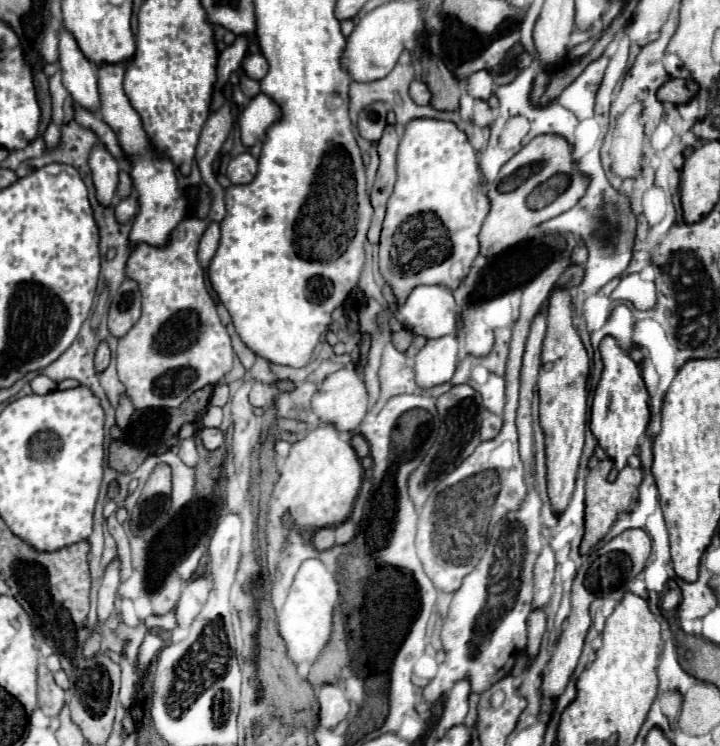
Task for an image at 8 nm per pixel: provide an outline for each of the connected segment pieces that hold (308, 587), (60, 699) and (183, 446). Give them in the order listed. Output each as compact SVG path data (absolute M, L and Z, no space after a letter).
M307 560L301 564L287 600L281 608L279 616L279 634L285 640L287 656L297 664L297 656L301 656L301 662L315 662L317 656L323 652L331 638L333 630L333 610L339 600L339 586L335 580L335 574L327 570L327 566L319 560Z
M45 664L39 666L39 708L47 714L47 716L59 716L59 712L63 710L63 706L67 704L67 696L65 690L61 690L55 680L53 674L47 670Z
M189 438L189 440L183 440L179 442L179 458L187 464L187 466L197 466L199 462L199 452L197 452L197 446L195 446L195 440Z

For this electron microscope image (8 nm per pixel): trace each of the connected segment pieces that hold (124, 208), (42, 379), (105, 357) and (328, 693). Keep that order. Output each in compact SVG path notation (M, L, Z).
M135 196L119 200L119 204L115 206L115 218L119 218L119 222L131 220L135 216L135 212L137 212L137 198Z
M37 376L31 384L33 384L33 392L35 394L49 394L49 392L57 390L57 384L47 376Z
M101 342L97 348L97 354L95 354L95 372L101 374L109 366L109 360L111 360L109 346L107 346L107 342Z
M327 684L319 690L319 704L319 724L323 728L335 728L349 714L349 700L345 698L345 692L335 684Z

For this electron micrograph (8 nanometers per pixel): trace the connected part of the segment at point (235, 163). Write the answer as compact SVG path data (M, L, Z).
M243 152L229 162L227 178L231 180L231 184L247 184L255 178L255 170L257 170L257 160L249 152Z

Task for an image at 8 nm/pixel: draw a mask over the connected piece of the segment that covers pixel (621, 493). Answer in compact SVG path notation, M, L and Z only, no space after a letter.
M607 458L607 460L599 460L597 466L591 470L591 474L587 476L587 494L585 494L585 504L587 504L587 510L585 510L585 536L583 536L583 542L581 542L581 548L579 552L581 554L587 554L611 528L611 524L617 520L617 514L623 512L623 510L629 510L635 494L637 494L637 488L641 484L641 470L639 468L631 468L631 466L625 466L617 480L615 482L609 482L607 480L607 474L609 470L613 468L613 462Z

